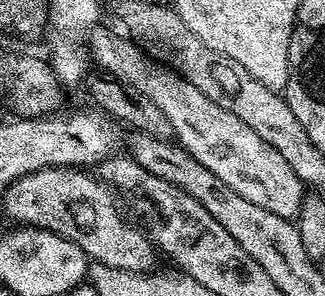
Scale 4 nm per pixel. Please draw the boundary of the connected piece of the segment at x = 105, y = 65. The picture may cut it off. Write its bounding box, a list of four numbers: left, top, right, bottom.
[87,24,306,220]

